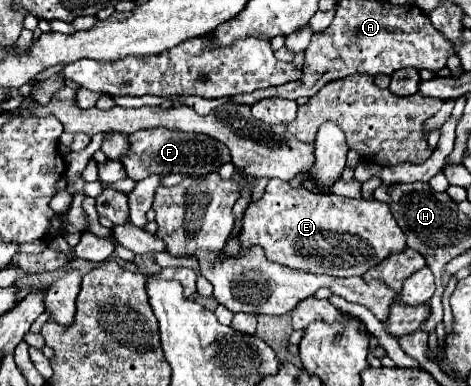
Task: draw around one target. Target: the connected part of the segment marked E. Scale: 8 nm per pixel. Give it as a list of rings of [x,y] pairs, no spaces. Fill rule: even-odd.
[[[274,178],[268,182],[264,196],[248,206],[238,242],[242,248],[260,244],[270,262],[294,270],[348,278],[362,276],[388,258],[388,254],[404,250],[406,234],[396,224],[388,204],[334,194],[312,194],[306,188],[292,188],[288,182]]]

